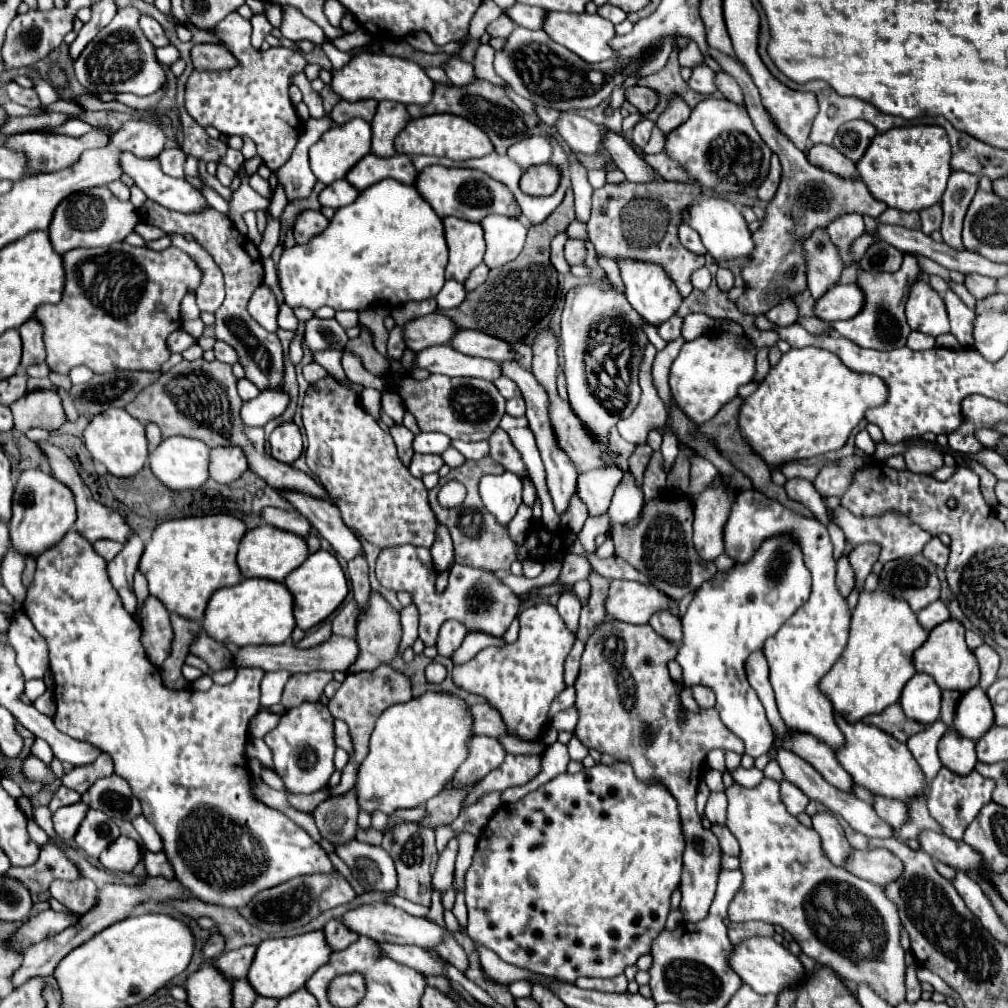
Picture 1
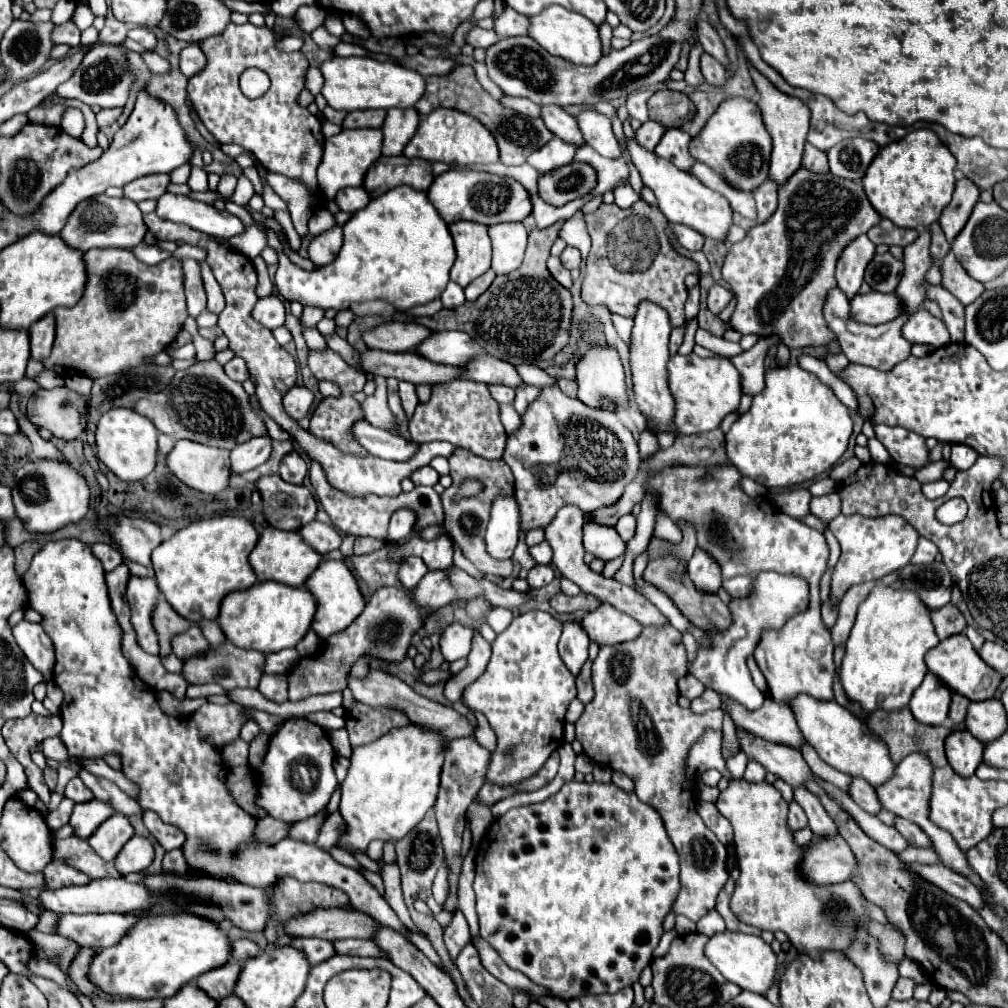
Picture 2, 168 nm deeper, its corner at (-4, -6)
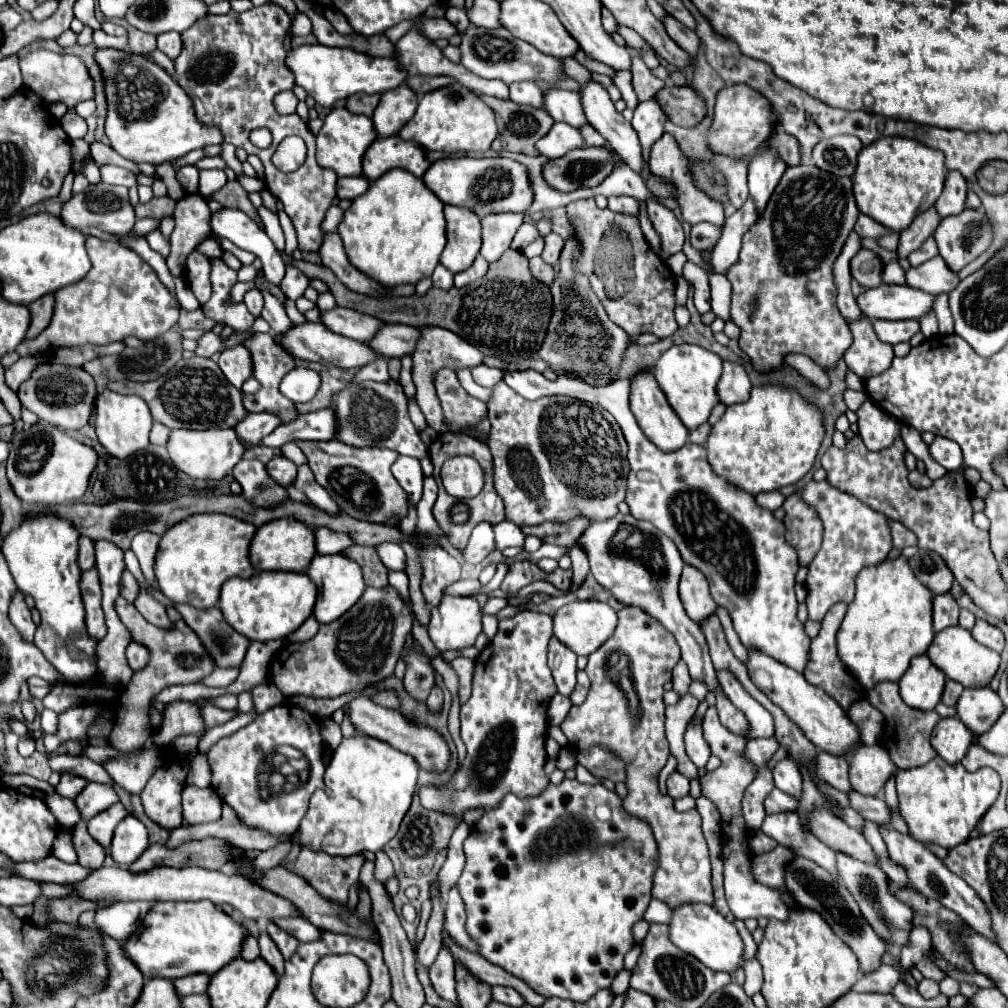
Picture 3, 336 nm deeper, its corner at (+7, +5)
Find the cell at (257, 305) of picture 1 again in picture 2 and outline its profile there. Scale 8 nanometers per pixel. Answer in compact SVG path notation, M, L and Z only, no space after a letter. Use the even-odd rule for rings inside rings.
M268 295L268 297L258 299L256 307L252 309L252 317L268 329L276 329L276 327L284 325L284 313L286 313L284 303L276 295Z

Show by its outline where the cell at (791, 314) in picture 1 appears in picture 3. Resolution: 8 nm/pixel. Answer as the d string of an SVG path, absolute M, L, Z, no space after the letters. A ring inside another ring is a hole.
M723 362L723 374L719 378L717 384L717 396L719 402L725 406L733 406L733 404L741 404L749 400L749 392L751 392L751 382L747 378L747 372L743 366L735 364L735 362Z

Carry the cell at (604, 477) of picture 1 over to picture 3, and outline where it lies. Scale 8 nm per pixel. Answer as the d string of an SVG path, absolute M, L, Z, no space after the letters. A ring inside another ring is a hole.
M571 546L571 560L573 560L573 576L571 576L571 590L579 590L589 574L589 562L585 560L585 554L581 548Z

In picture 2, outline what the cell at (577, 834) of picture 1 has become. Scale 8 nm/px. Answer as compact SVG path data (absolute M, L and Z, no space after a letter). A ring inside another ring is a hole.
M570 781L564 783L562 789L556 795L548 797L546 801L510 809L506 815L494 819L488 833L480 841L480 851L476 851L476 879L474 879L480 935L494 947L494 951L504 959L504 963L508 963L512 969L522 971L534 983L548 987L550 991L556 991L556 995L564 1001L570 1001L576 995L616 993L622 987L632 985L640 977L640 971L646 965L650 965L652 953L658 947L658 941L664 933L662 921L672 909L680 891L678 873L680 873L680 857L666 833L660 813L654 807L642 803L634 791L624 791L614 783Z

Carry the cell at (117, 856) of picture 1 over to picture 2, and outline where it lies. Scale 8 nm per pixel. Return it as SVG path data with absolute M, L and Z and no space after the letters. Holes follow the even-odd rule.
M132 837L114 859L114 867L120 875L142 873L154 859L154 847L146 837Z

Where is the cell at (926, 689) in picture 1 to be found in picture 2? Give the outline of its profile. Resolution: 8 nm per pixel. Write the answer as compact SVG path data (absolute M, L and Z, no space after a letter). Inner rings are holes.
M926 673L922 685L912 693L908 707L918 723L942 725L948 717L950 689L942 685L942 681L936 675Z

